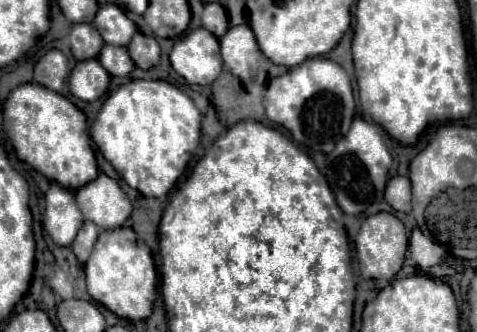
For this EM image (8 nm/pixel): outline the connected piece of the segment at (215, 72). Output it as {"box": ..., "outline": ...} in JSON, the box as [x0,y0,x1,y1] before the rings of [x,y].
{"box":[170,27,222,85],"outline":[[[202,27],[190,31],[174,45],[170,63],[188,83],[210,85],[222,71],[222,57],[216,37]]]}

